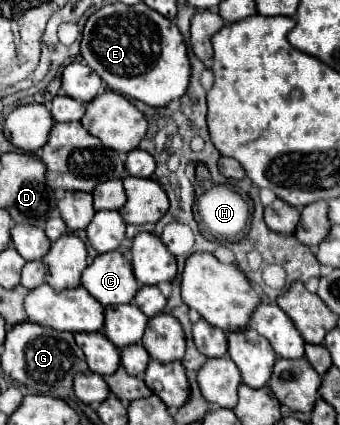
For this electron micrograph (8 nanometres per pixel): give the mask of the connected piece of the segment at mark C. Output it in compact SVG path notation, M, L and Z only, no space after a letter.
M105 252L99 254L91 266L85 268L83 272L83 288L87 292L91 292L91 296L95 296L103 306L111 306L111 304L125 304L131 302L139 290L139 284L135 280L131 262L121 254L121 252Z

